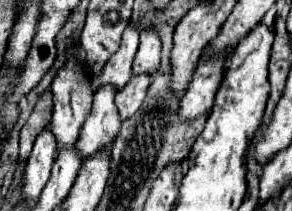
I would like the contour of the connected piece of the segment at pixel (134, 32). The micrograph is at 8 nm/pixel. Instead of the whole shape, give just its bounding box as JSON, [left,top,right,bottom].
[92,22,140,90]

